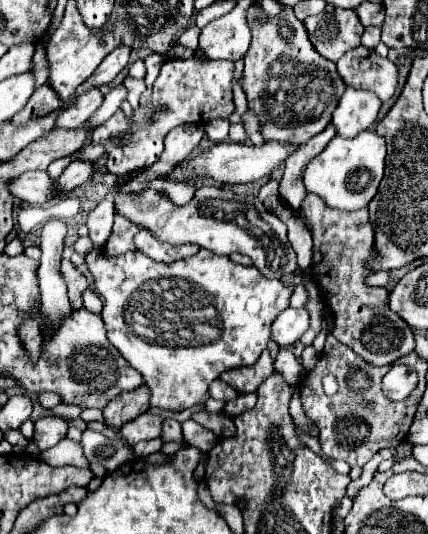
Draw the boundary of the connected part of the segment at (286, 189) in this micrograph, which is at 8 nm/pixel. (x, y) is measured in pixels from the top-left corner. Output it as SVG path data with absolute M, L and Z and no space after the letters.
M328 126L324 132L320 132L316 138L310 138L306 144L302 144L296 154L292 154L286 160L286 168L282 180L280 180L280 198L284 202L288 202L288 206L292 210L300 210L302 200L306 198L306 186L304 186L304 166L308 166L308 162L312 158L316 158L316 154L320 154L328 142L334 138L334 128Z

